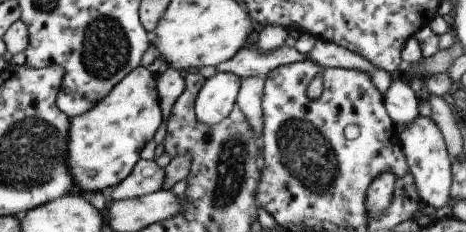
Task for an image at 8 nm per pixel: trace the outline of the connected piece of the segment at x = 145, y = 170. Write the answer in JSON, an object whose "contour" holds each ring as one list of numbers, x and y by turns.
{"contour":[[140,159,126,179,115,185,109,193,109,201,129,200,161,190,165,173,154,160]]}

